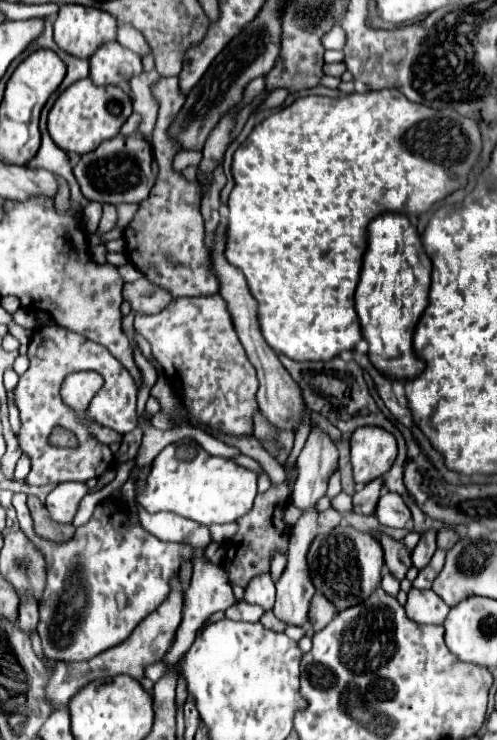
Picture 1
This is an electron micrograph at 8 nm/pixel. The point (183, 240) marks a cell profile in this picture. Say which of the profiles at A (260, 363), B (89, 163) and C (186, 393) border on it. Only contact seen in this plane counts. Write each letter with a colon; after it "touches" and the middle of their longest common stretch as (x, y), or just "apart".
A: touches (213, 272)
B: touches (152, 188)
C: touches (195, 296)

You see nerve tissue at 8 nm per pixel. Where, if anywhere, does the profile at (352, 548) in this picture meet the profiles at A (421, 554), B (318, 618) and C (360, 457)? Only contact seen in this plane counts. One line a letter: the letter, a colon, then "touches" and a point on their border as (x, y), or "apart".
A: apart
B: touches (329, 599)
C: apart

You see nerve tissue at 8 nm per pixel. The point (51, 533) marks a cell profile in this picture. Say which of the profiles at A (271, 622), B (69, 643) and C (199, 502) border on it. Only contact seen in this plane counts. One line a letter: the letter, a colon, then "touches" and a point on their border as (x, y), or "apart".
A: apart
B: touches (38, 533)
C: apart

